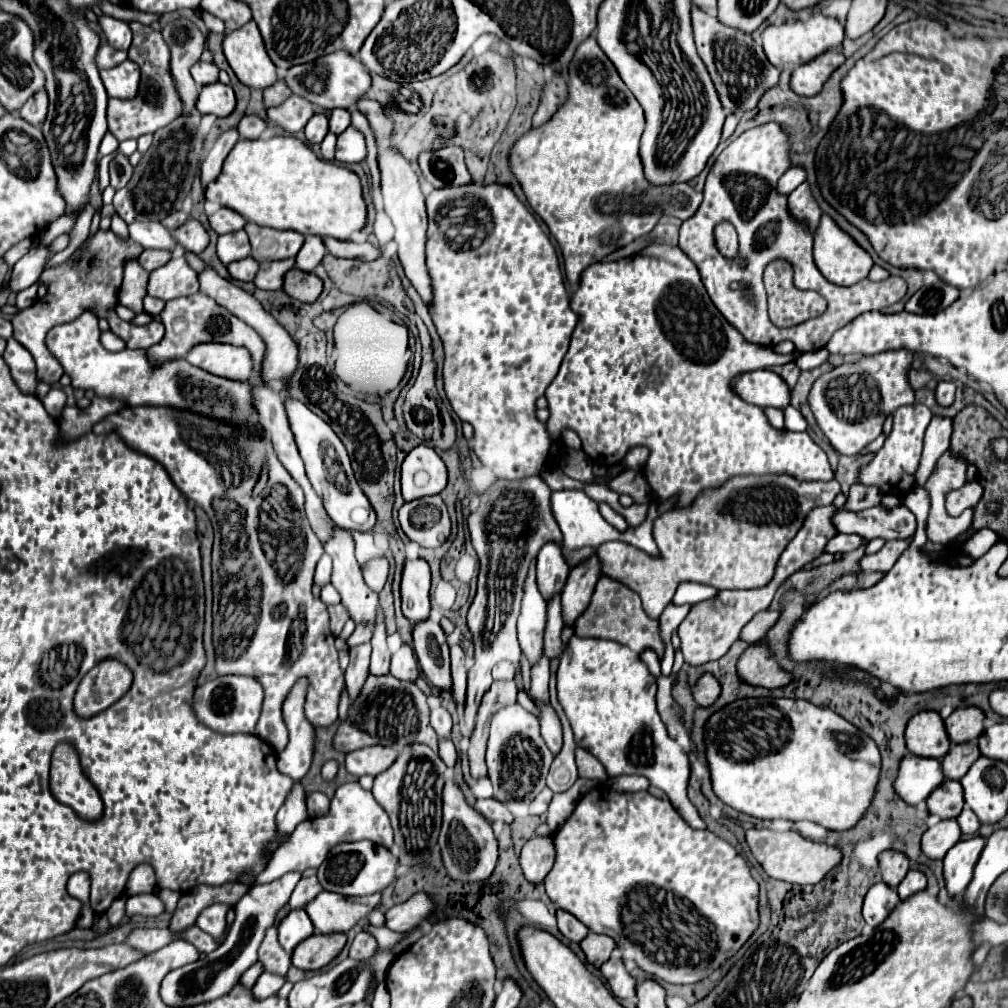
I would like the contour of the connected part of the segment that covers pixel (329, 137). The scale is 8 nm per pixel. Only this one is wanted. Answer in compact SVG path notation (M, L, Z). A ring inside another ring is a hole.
M328 132L326 134L326 138L322 140L322 156L326 158L326 160L334 160L334 148L336 148L336 134L332 134L332 132Z

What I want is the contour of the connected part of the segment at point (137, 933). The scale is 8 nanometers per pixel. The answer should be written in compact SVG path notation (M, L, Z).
M134 928L126 936L124 944L128 944L134 950L150 954L150 952L156 952L158 948L166 946L170 942L170 938L172 936L170 936L168 930L160 930L160 928Z

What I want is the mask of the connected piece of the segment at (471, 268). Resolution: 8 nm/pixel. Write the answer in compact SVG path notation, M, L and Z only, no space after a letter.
M462 184L462 186L446 186L432 190L426 198L428 208L428 242L426 242L426 268L430 272L430 284L434 284L434 304L428 304L428 312L432 316L432 322L438 330L438 336L444 344L446 360L444 360L444 388L446 396L452 404L452 410L458 414L462 422L470 422L474 426L474 452L480 458L480 462L490 468L498 480L524 480L530 476L538 476L546 454L550 446L550 436L546 434L546 426L538 422L536 418L536 406L534 402L544 396L544 390L554 380L560 362L568 350L568 342L572 336L574 326L578 324L578 316L570 308L570 298L564 288L564 278L560 272L558 254L550 242L550 238L542 232L538 220L534 214L518 200L514 190L504 184Z

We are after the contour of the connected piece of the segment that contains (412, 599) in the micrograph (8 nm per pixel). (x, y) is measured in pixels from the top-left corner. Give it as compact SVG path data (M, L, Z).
M424 560L404 564L402 572L402 612L412 622L430 616L430 568Z

